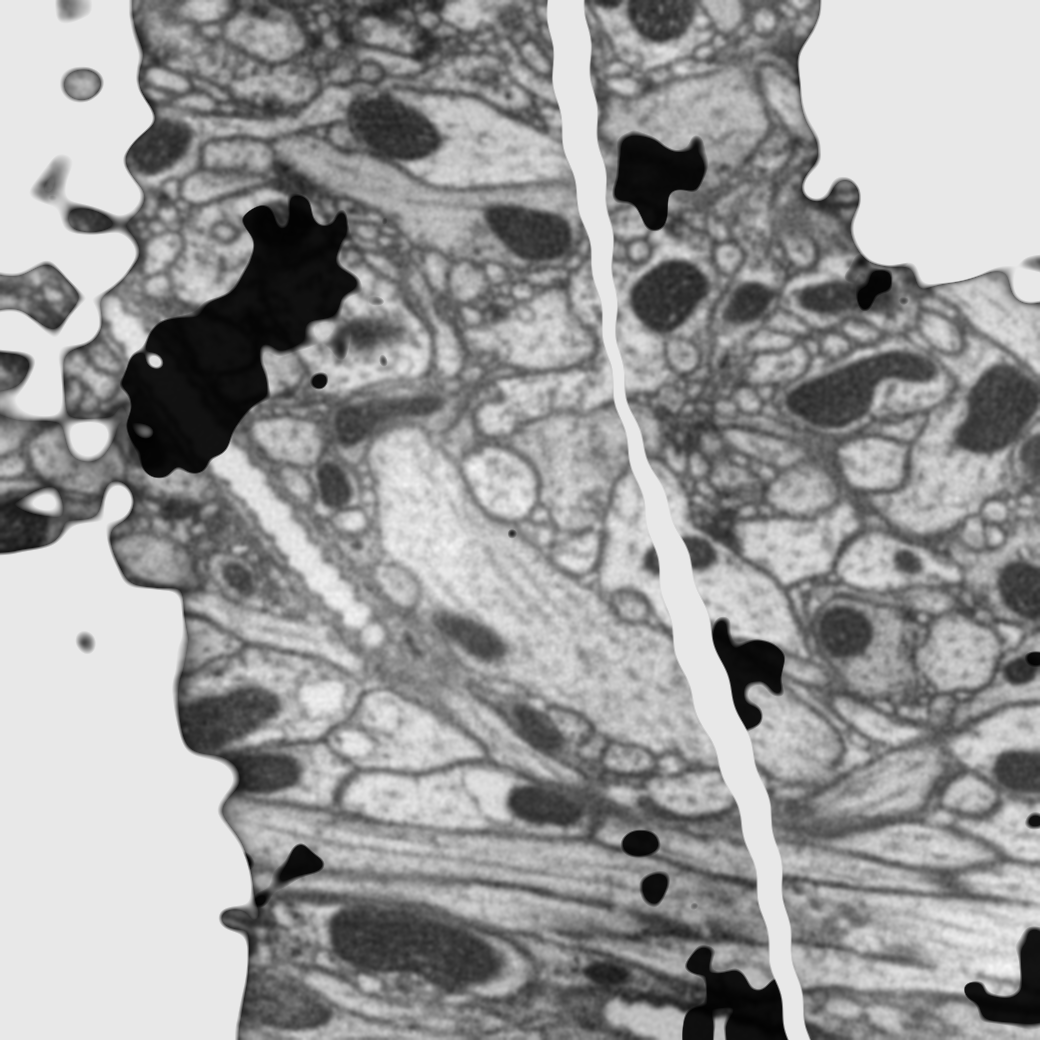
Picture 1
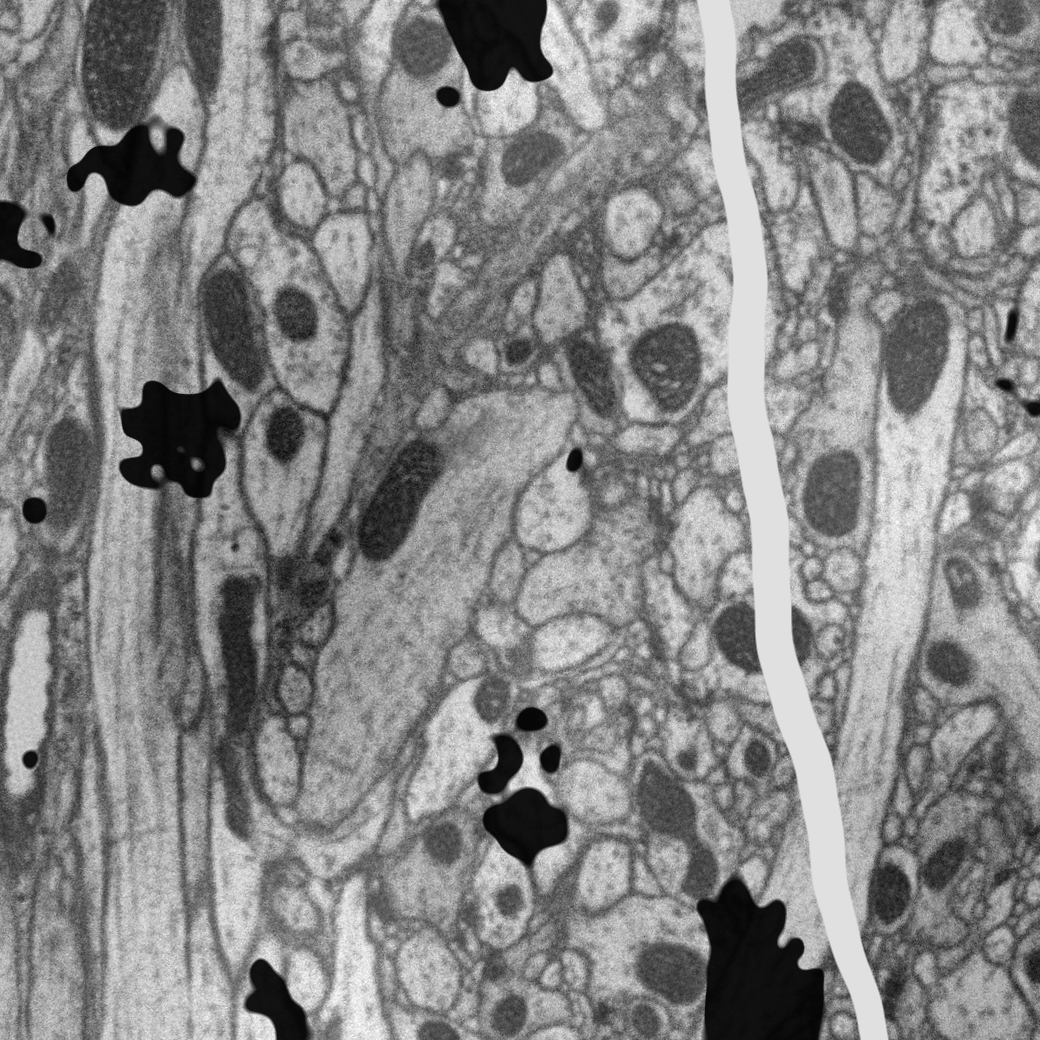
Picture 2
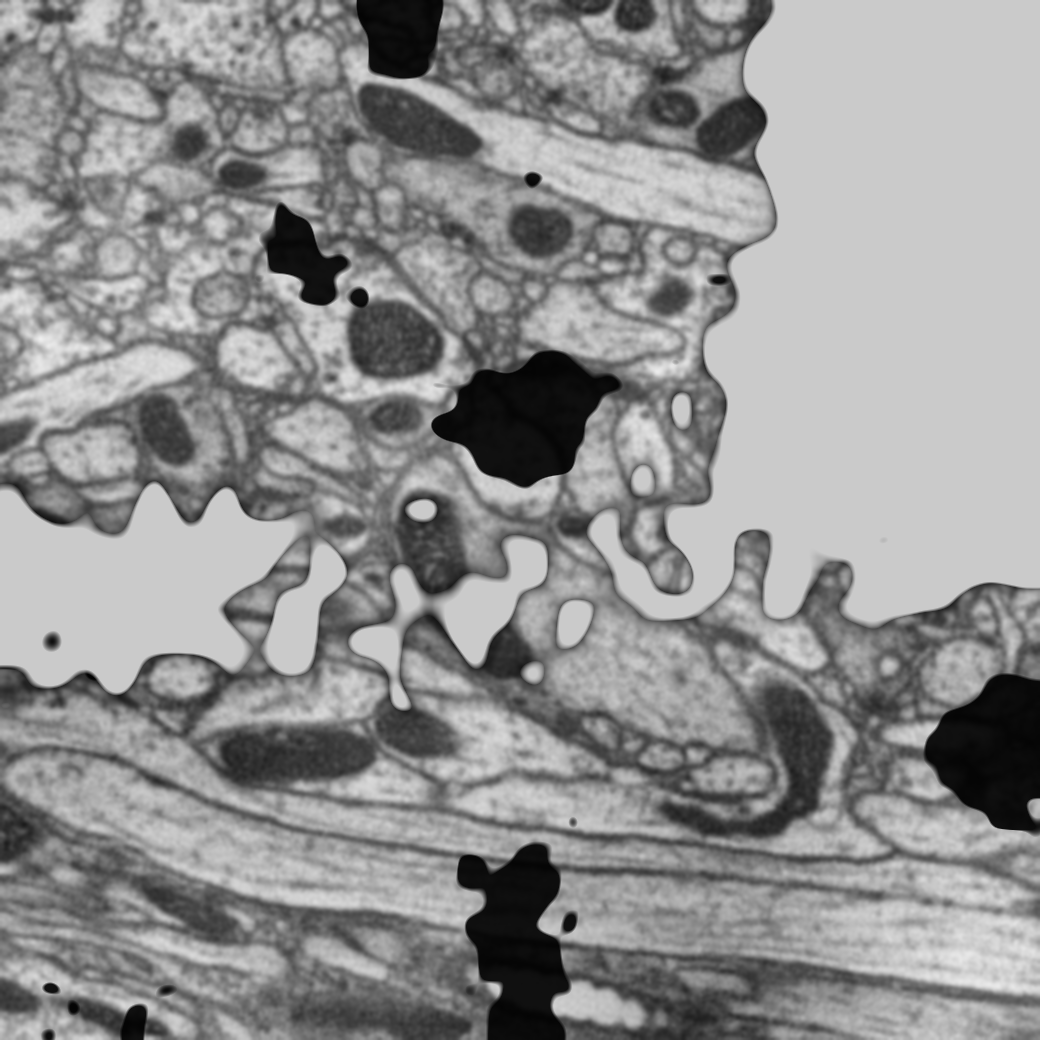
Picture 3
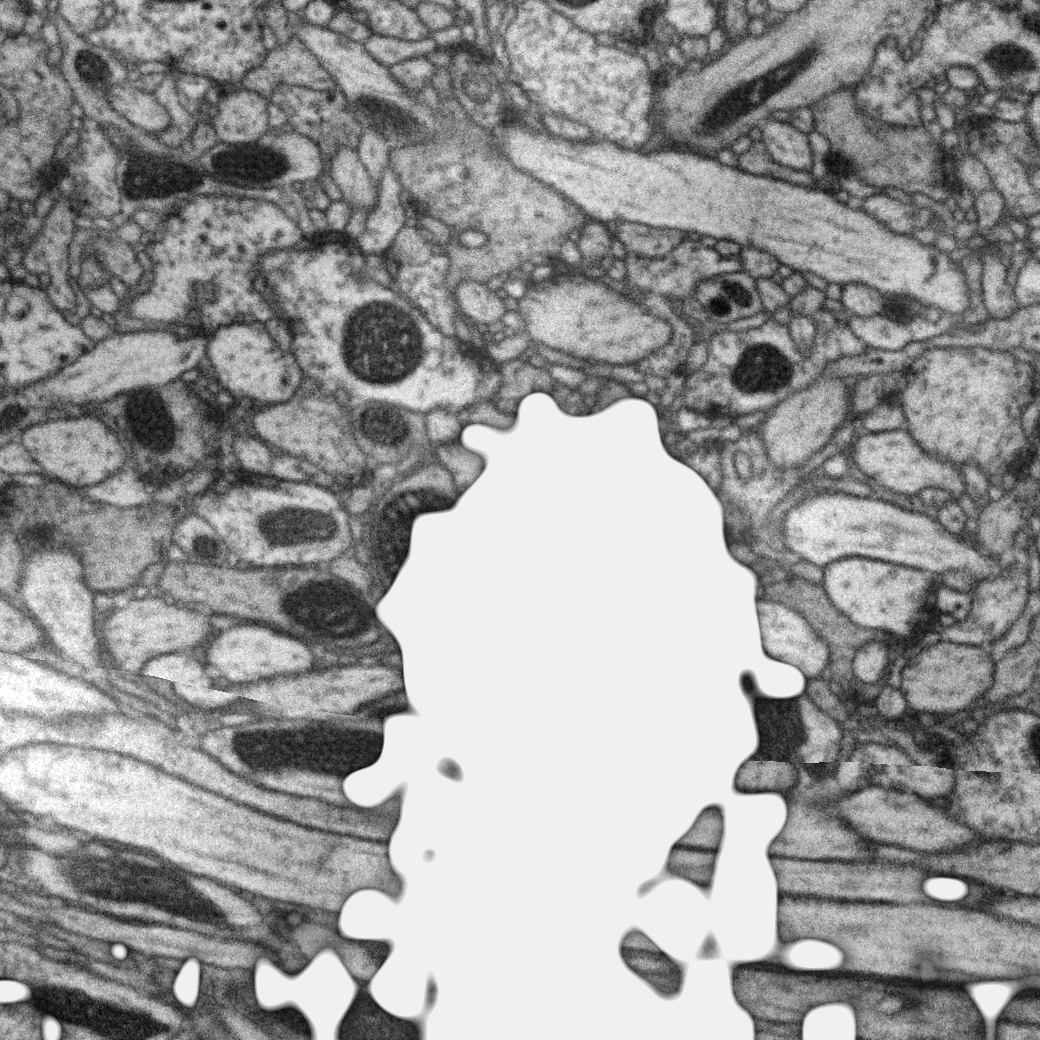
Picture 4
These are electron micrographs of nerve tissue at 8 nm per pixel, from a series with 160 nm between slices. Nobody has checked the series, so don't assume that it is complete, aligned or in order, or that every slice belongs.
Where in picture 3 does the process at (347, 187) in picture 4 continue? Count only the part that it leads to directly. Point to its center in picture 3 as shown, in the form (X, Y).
(364, 162)

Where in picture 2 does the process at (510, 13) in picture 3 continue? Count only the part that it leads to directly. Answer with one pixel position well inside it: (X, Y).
(1022, 444)

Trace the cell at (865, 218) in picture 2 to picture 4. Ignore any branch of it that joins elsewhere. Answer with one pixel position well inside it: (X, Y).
(242, 116)

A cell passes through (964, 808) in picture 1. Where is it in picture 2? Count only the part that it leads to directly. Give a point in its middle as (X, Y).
(306, 984)

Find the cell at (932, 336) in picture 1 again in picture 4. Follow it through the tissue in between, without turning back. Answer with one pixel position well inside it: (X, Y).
(859, 300)

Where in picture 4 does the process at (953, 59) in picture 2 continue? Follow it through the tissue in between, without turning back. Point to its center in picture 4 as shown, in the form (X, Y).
(81, 4)

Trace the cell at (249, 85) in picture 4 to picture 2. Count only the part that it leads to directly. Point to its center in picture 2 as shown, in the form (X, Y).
(974, 232)

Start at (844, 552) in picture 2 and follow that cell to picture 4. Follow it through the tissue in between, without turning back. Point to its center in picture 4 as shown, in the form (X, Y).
(594, 244)

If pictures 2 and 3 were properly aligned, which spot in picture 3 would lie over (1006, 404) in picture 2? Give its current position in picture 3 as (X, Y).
(474, 45)

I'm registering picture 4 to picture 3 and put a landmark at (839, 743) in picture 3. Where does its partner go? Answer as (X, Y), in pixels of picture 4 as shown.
(821, 741)

